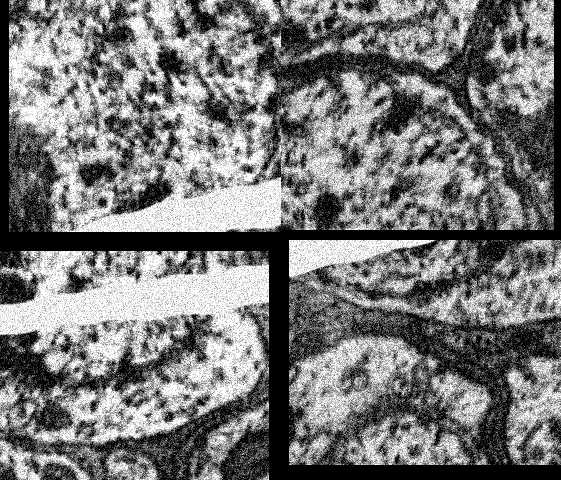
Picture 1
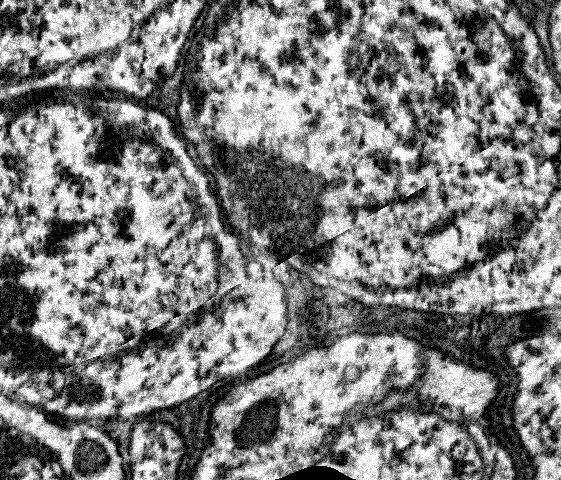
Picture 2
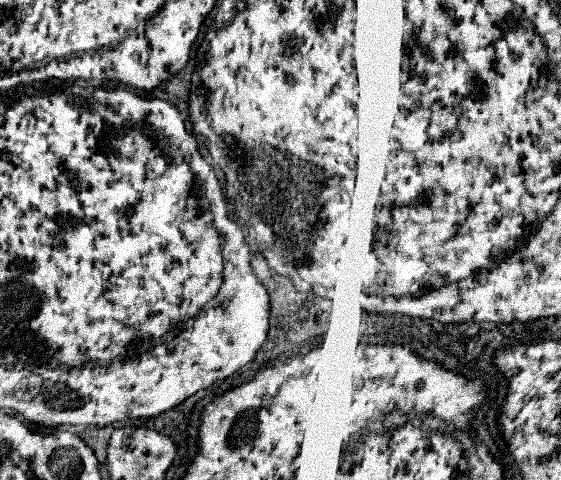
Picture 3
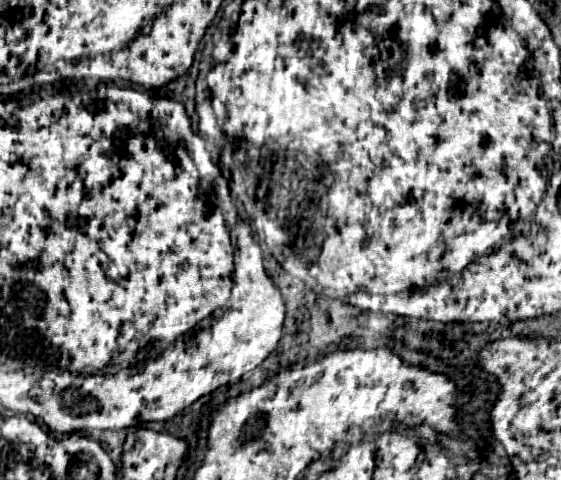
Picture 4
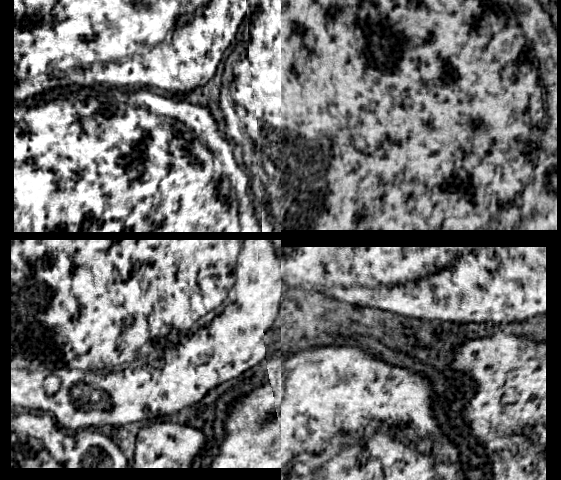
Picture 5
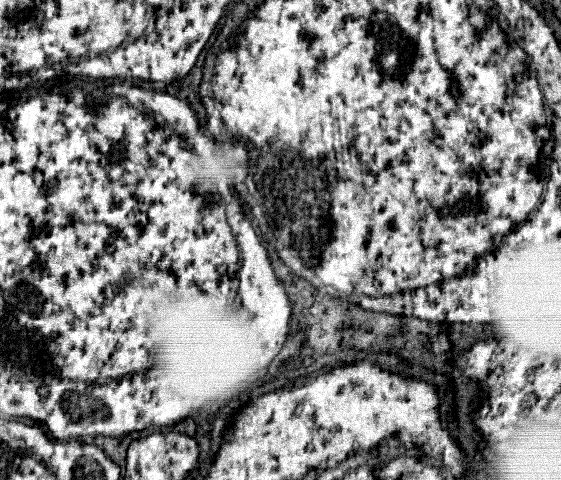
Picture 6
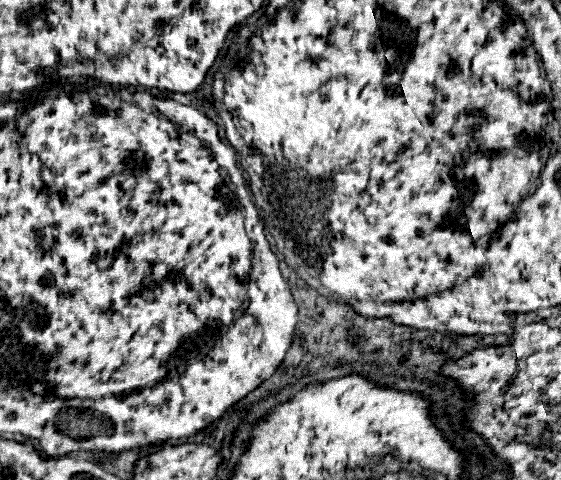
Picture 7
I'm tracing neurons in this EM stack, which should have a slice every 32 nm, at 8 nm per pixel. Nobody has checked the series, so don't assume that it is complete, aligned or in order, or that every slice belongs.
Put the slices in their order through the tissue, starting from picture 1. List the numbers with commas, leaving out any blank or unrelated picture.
1, 2, 3, 4, 5, 6, 7

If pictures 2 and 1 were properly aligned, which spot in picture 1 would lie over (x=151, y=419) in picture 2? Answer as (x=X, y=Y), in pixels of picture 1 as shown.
(x=131, y=451)

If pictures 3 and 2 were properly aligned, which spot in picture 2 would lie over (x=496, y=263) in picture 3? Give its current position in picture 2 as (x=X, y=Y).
(x=491, y=255)

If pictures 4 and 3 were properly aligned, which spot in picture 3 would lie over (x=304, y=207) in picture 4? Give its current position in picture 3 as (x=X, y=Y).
(x=297, y=206)

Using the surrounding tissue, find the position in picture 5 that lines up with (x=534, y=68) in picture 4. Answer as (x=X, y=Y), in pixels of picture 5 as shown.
(x=533, y=55)

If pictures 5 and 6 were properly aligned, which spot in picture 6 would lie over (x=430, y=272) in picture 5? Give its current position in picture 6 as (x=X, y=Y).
(x=451, y=275)

